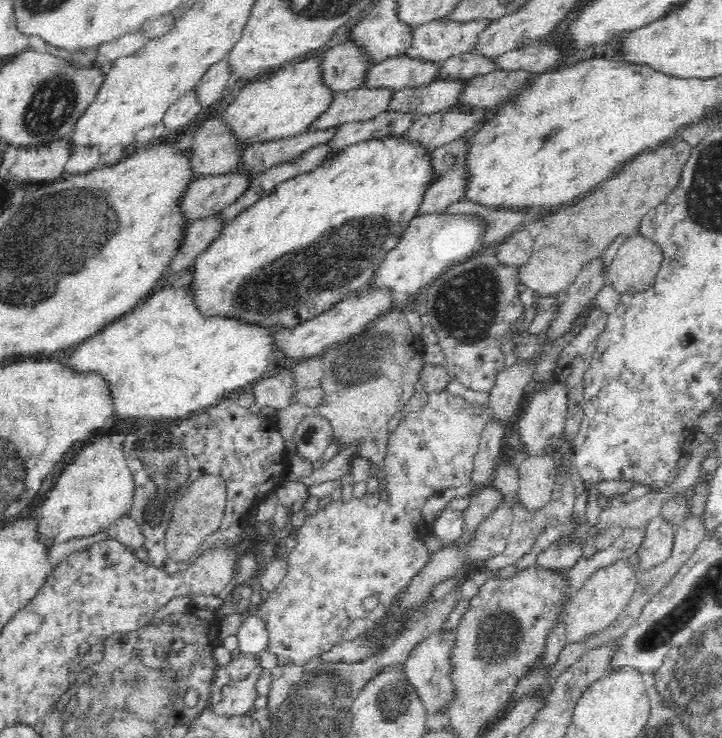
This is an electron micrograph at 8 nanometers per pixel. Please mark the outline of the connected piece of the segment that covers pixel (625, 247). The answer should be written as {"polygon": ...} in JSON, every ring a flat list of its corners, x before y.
{"polygon":[[633,232,618,248,608,268,607,282,618,293,634,292,651,282,662,258,661,251,652,240]]}

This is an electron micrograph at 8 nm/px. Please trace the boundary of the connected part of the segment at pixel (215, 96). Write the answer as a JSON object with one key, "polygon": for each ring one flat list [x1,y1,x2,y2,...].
{"polygon":[[215,62,208,66,208,70,200,76,200,80,196,82,196,86,192,92,196,97,196,101,200,103,202,108,210,108,210,106,224,97,224,86,229,79,228,64,226,62]]}

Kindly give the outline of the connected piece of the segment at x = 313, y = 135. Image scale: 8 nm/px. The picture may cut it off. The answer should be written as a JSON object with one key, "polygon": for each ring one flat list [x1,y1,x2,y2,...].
{"polygon":[[340,126,328,128,308,128,306,132,286,138,266,138,246,145,242,164,238,169,263,173,265,170,288,160,294,160,300,154,308,154,308,148,331,141]]}

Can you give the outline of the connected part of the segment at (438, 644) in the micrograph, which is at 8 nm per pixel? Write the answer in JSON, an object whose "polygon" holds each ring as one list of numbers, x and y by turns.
{"polygon":[[444,630,432,633,424,642,416,645,410,656,402,663,402,673,406,681,414,687,424,710,435,713,446,709,448,700,452,698,452,683,450,683,450,648,452,648,454,633,452,630]]}

